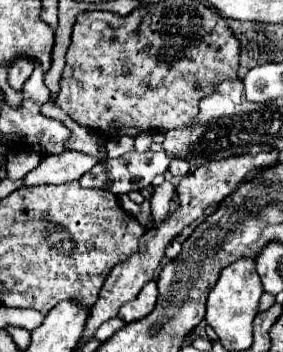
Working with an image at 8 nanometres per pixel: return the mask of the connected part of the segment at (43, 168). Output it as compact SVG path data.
M102 147L98 157L80 153L80 151L64 151L64 155L48 155L48 159L42 159L36 169L24 175L22 185L34 187L34 185L62 185L80 179L86 171L90 171L98 161L106 157L106 149Z

